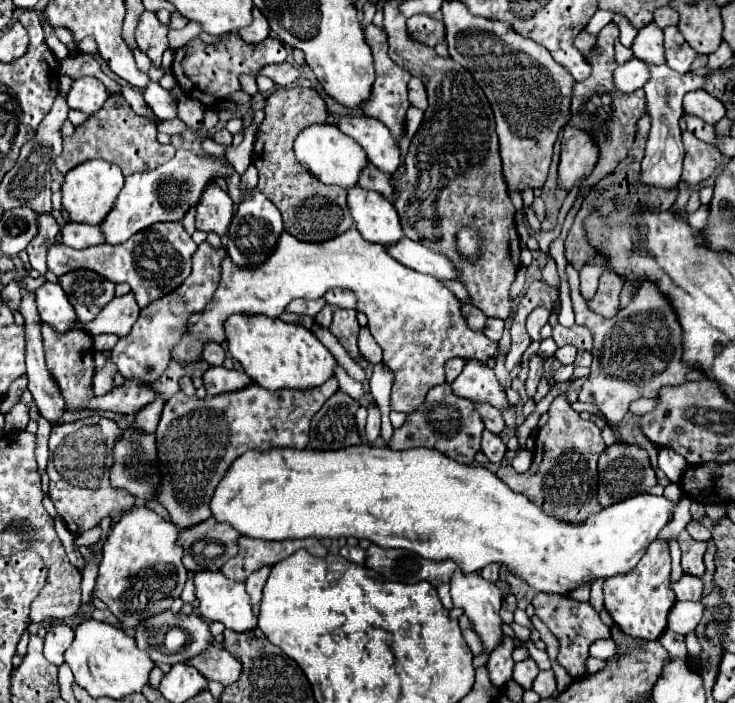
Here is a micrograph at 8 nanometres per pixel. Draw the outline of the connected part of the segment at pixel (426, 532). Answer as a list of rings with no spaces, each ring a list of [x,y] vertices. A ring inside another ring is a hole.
[[[360,444],[360,446],[350,446],[350,448],[342,448],[342,450],[294,450],[294,448],[270,448],[270,450],[250,450],[244,452],[244,456],[238,456],[230,468],[226,470],[224,478],[220,480],[218,488],[212,494],[210,500],[210,510],[212,510],[212,518],[220,524],[230,524],[236,532],[240,532],[242,536],[248,538],[260,538],[260,540],[302,540],[302,538],[368,538],[370,542],[382,546],[382,548],[404,548],[404,550],[412,550],[424,558],[430,560],[446,560],[452,558],[464,572],[476,572],[482,570],[488,562],[502,562],[508,564],[508,568],[522,576],[534,590],[538,592],[556,592],[556,594],[566,594],[574,588],[578,588],[580,584],[588,582],[588,580],[596,580],[596,578],[608,578],[620,572],[628,572],[630,568],[634,568],[638,564],[638,560],[644,556],[646,548],[656,540],[656,536],[660,534],[660,530],[672,520],[674,510],[678,508],[680,500],[672,502],[668,500],[664,494],[662,496],[654,496],[654,494],[638,494],[634,498],[622,500],[618,504],[612,504],[610,508],[602,508],[598,514],[588,516],[586,522],[572,526],[568,522],[562,522],[558,518],[546,516],[536,504],[532,504],[526,496],[512,492],[502,480],[498,480],[496,474],[492,474],[490,470],[486,470],[484,466],[466,466],[466,464],[458,464],[456,460],[448,458],[446,454],[438,452],[438,450],[430,450],[430,448],[410,448],[410,450],[392,450],[392,448],[376,448],[370,444]]]

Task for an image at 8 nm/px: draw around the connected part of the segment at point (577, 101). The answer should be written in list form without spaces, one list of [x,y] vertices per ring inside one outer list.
[[[610,22],[608,26],[604,26],[600,30],[600,34],[596,36],[598,44],[586,56],[586,60],[592,66],[592,74],[590,74],[588,80],[574,84],[572,106],[570,106],[572,114],[570,114],[570,122],[568,124],[574,126],[574,128],[580,128],[584,132],[588,132],[590,138],[594,138],[594,144],[598,146],[598,150],[600,150],[598,164],[594,166],[592,174],[580,186],[580,198],[586,198],[592,192],[592,188],[594,188],[592,180],[606,178],[628,156],[628,150],[632,148],[632,142],[634,142],[636,120],[646,110],[644,92],[642,90],[636,90],[636,94],[622,94],[612,84],[612,72],[616,68],[616,62],[614,62],[614,42],[616,42],[616,38],[618,38],[616,24]]]

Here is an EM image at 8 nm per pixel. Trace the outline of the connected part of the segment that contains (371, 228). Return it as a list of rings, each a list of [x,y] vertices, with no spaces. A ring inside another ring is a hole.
[[[356,184],[348,188],[346,202],[348,202],[348,210],[356,222],[358,232],[368,242],[390,246],[390,244],[396,244],[404,236],[394,204],[382,198],[380,192],[366,190]]]

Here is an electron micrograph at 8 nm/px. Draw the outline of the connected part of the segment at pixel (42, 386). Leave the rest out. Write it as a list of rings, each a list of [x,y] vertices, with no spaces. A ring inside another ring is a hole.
[[[24,292],[20,312],[26,318],[26,374],[28,374],[28,390],[32,392],[36,406],[40,414],[48,422],[58,422],[64,414],[64,400],[58,392],[58,386],[54,384],[46,364],[44,364],[44,352],[42,352],[42,336],[40,336],[40,316],[34,304],[34,294]]]

